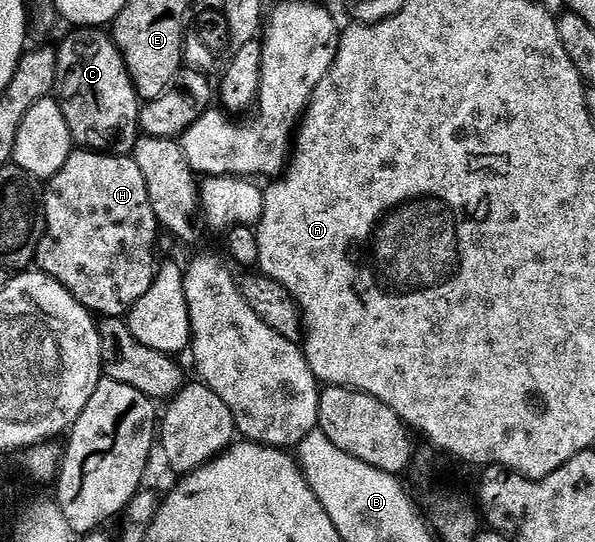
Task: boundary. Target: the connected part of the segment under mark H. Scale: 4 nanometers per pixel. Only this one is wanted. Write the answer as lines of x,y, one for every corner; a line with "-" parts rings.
71,152
70,158
64,163
64,167
55,177
49,178
44,189
44,204
46,207
46,234
42,236
42,242
38,248
36,265
41,272
48,274
54,281
58,281
76,300
95,315
101,315
106,319
122,319
129,314
130,309
144,295
148,293
156,276
156,264
154,265
154,244
158,241
160,226
156,219
156,211
152,211
152,199
148,199
148,183
144,183
144,174
133,159
133,156
113,157
110,153
78,153

